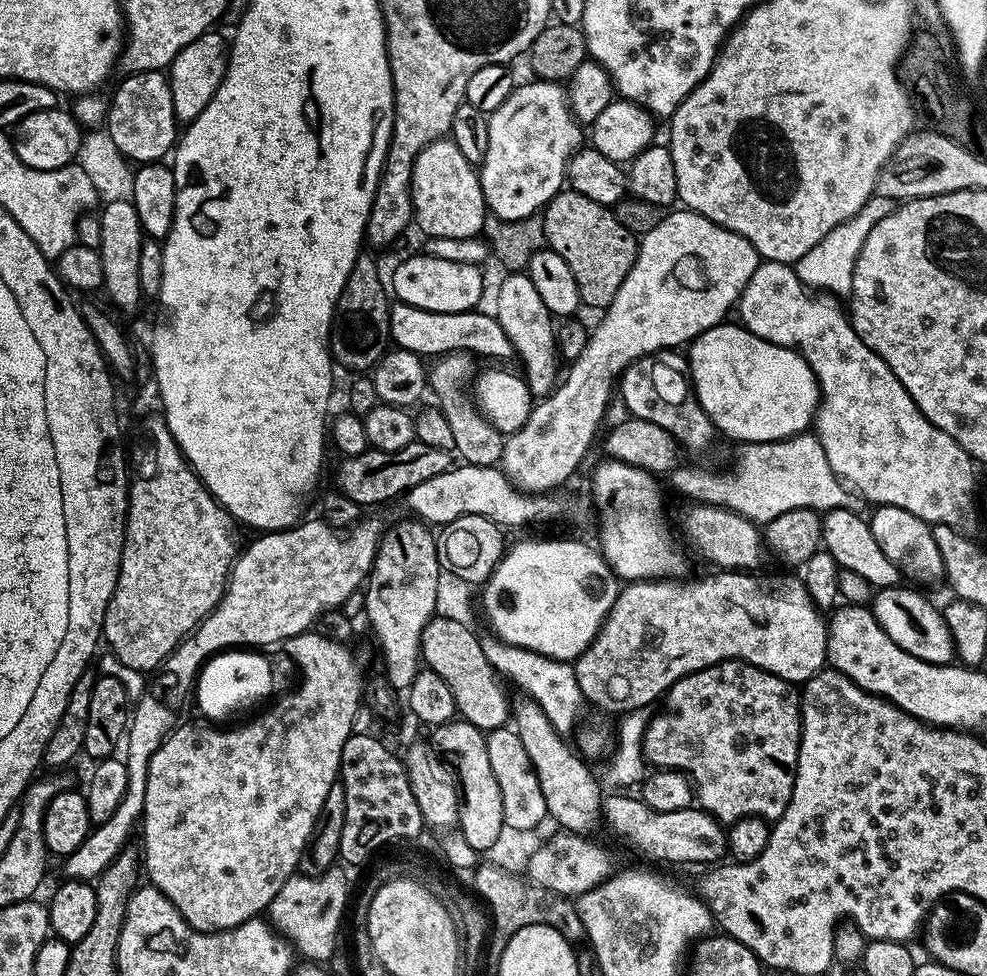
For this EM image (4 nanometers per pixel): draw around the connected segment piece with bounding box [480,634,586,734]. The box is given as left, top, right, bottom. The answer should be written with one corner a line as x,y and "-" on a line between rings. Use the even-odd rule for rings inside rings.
485,635
480,641
486,658
491,662
501,677
513,680
521,688
523,695
529,700
538,702
542,714
550,718
550,726
561,734
572,734
577,731
580,720
580,707
585,707
586,701
578,686
576,669
567,660
555,660
532,652
528,648
519,648
508,644
505,640
497,640
495,635
-
577,723
577,724
576,724
-
569,732
569,733
568,733

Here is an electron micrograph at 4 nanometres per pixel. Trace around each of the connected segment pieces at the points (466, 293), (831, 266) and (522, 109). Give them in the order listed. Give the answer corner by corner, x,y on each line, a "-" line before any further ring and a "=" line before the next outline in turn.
419,255
406,257
392,272
390,292
399,303
435,312
470,312
479,305
476,303
484,296
484,276
477,265
=
873,194
866,206
858,210
858,214
834,226
834,230
830,230
830,234
826,234
826,238
822,238
822,242
814,246
814,250
806,250
806,254
802,254
802,258
796,261
794,267
801,282
820,294
831,294
837,298
847,297
852,290
854,266
858,262
862,242
866,242
870,230
874,230
874,226
878,226
878,222
882,222
882,218
886,218
886,214
893,212
897,206
897,201
=
530,79
529,84
517,83
512,93
488,116
488,141
486,154
478,165
478,175
484,203
491,215
506,221
524,219
539,213
557,192
565,187
568,159
581,147
582,126
568,109
568,94
563,83

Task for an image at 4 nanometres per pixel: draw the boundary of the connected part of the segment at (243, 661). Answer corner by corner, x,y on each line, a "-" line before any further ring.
248,648
225,649
216,653
200,669
194,685
194,704
208,718
214,722
222,722
226,716
246,706
258,703
268,697
275,682
271,674
271,659
263,653

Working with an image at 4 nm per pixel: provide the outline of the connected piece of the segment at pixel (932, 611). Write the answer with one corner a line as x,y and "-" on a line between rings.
897,586
894,588
881,588
873,595
870,605
874,618
906,654
914,654
922,662
931,664
951,664
956,655
956,647
952,641
950,630
944,621
943,611
935,608
926,597
923,591
915,587

